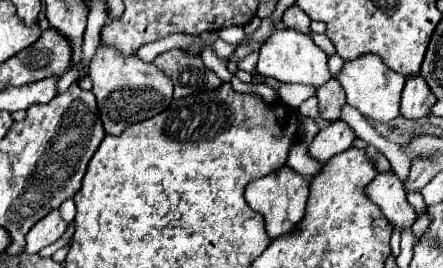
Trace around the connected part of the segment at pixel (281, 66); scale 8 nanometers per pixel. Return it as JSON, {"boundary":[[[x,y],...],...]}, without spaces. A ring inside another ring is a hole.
{"boundary":[[[293,29],[275,31],[271,35],[271,39],[259,51],[259,61],[255,71],[257,75],[273,77],[279,83],[303,83],[315,89],[331,79],[331,73],[327,69],[327,55],[311,41],[311,37],[307,37],[305,33],[297,33]]]}

